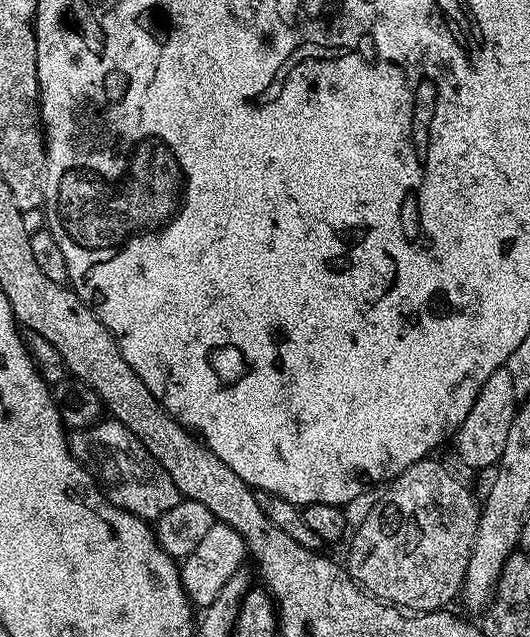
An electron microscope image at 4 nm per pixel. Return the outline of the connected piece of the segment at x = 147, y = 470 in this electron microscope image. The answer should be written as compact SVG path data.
M111 418L84 429L77 429L69 437L69 448L80 463L90 466L99 476L108 499L149 522L159 520L166 510L174 510L182 499L174 478L150 455L146 446L126 426Z

